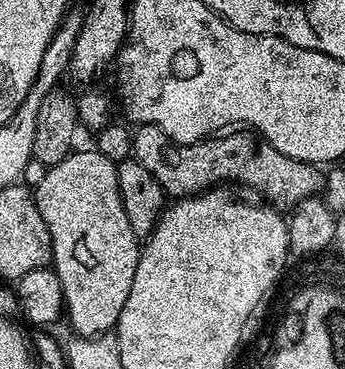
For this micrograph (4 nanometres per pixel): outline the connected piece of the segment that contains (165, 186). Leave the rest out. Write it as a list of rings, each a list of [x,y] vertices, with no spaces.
[[[157,123],[141,124],[137,130],[133,132],[132,158],[152,173],[167,196],[174,195],[170,197],[196,195],[225,184],[225,179],[239,179],[252,190],[259,191],[267,204],[278,209],[293,209],[303,199],[317,196],[324,187],[323,172],[315,164],[296,161],[293,155],[280,153],[278,147],[257,134],[245,135],[242,129],[235,130],[238,131],[235,135],[182,142],[168,138]]]

